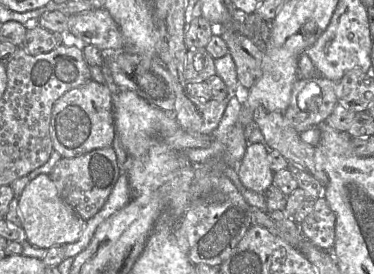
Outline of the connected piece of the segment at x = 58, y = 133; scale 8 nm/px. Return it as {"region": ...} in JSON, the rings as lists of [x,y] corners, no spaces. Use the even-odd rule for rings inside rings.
{"region":[[[90,80],[64,93],[52,107],[50,134],[53,149],[62,158],[73,158],[112,146],[115,125],[110,88],[106,84]]]}

